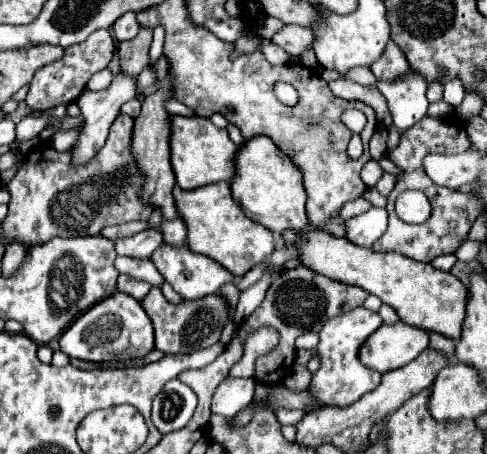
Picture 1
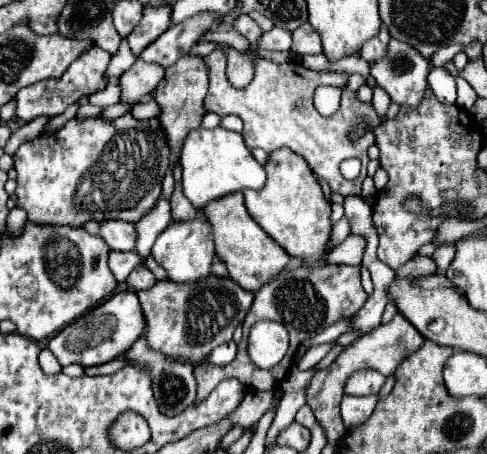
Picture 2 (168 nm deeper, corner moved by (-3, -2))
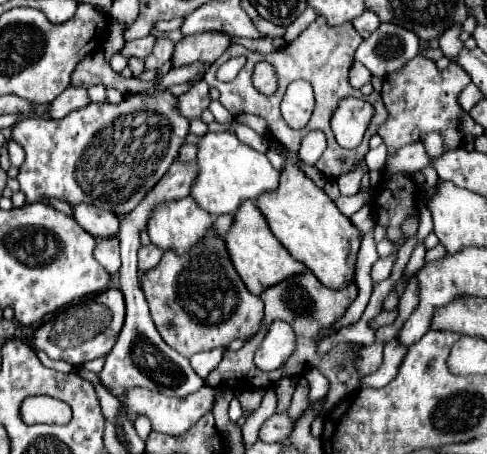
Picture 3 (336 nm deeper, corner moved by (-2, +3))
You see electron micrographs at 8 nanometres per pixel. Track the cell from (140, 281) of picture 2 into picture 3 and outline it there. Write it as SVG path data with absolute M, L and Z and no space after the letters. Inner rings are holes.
M152 244L150 246L142 246L138 250L138 270L140 272L148 272L148 270L156 268L160 258L162 258L162 252L156 246L152 246Z

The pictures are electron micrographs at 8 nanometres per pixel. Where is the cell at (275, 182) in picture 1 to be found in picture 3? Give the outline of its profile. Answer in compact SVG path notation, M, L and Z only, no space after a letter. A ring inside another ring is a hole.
M284 154L284 166L280 170L280 182L276 190L260 194L256 198L258 210L264 214L272 234L280 244L302 262L320 282L328 288L344 288L354 280L354 264L360 248L360 234L346 216L340 214L336 204L318 188L298 166L298 162Z

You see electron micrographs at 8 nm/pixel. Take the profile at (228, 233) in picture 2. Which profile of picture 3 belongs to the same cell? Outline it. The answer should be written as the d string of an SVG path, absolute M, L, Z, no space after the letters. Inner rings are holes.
M244 200L238 210L234 212L234 222L228 230L228 234L224 236L226 242L226 250L230 254L230 260L236 268L236 272L240 274L242 282L246 284L246 288L252 294L260 294L264 288L278 284L282 278L288 278L292 274L300 274L306 272L306 266L302 262L298 262L296 258L290 256L290 252L276 240L276 236L270 232L262 212L256 208L256 204L252 200Z

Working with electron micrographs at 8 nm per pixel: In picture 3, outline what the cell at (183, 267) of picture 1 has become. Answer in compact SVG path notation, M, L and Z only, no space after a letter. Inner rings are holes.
M188 196L160 206L148 222L148 236L160 250L174 250L178 256L184 256L194 244L210 234L212 224L214 218L198 208Z

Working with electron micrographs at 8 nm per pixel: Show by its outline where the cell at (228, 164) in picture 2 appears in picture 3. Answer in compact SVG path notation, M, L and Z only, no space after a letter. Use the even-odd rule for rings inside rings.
M208 132L198 142L198 156L196 156L196 176L192 182L190 196L196 200L196 204L214 214L234 214L238 204L242 200L256 200L258 194L266 190L274 190L278 186L280 172L272 168L268 158L242 144L234 132Z

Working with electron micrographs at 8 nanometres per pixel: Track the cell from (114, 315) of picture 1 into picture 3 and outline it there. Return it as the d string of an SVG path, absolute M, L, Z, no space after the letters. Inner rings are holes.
M108 288L102 294L74 304L66 312L58 314L54 320L42 324L34 332L34 348L44 350L52 360L64 360L72 366L82 366L84 362L106 356L112 350L124 326L124 318L126 306L122 292L118 288Z

